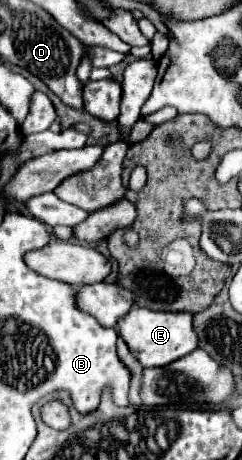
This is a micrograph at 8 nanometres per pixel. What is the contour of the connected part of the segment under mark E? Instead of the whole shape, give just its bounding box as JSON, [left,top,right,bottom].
[118,307,198,367]

